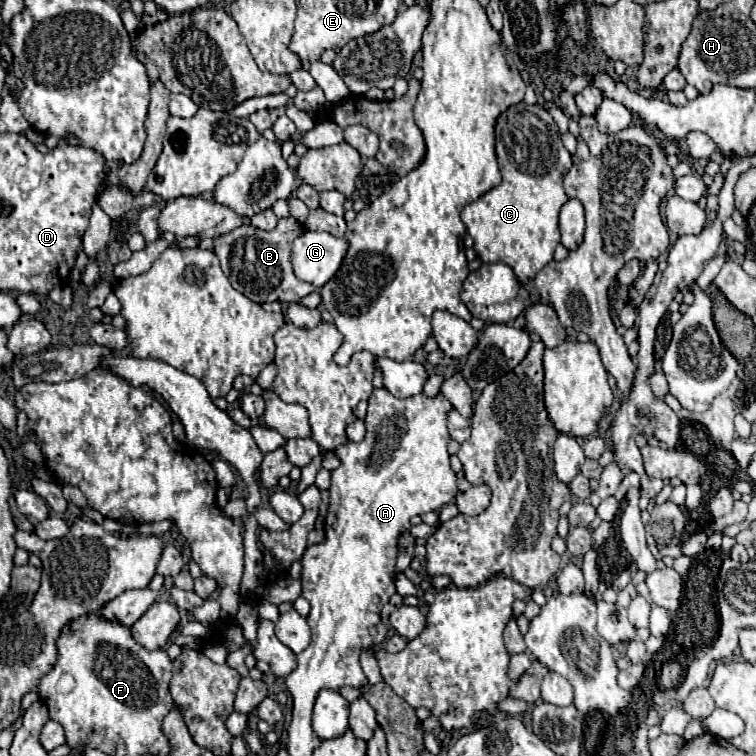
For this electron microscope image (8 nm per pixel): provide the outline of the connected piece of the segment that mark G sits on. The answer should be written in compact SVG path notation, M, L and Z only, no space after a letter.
M306 230L292 242L294 274L304 282L322 288L340 268L346 250L346 238L332 236L330 232Z

